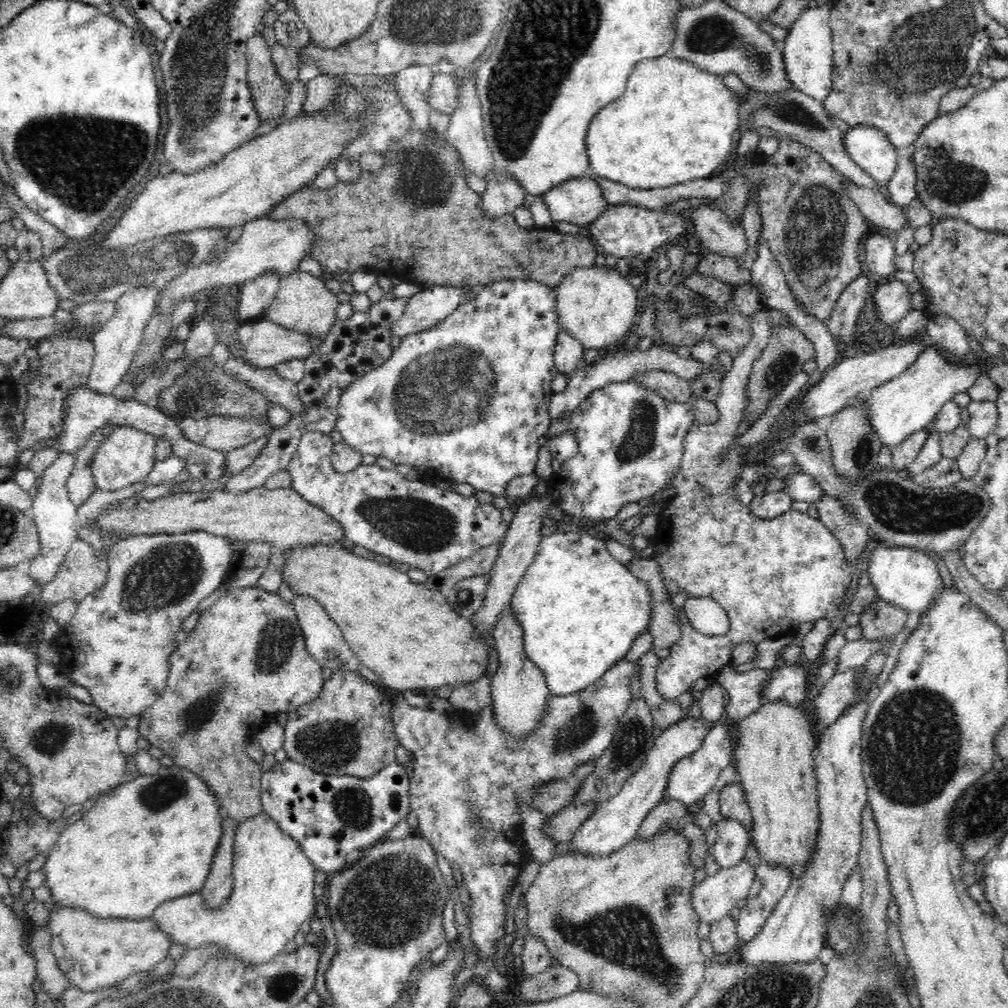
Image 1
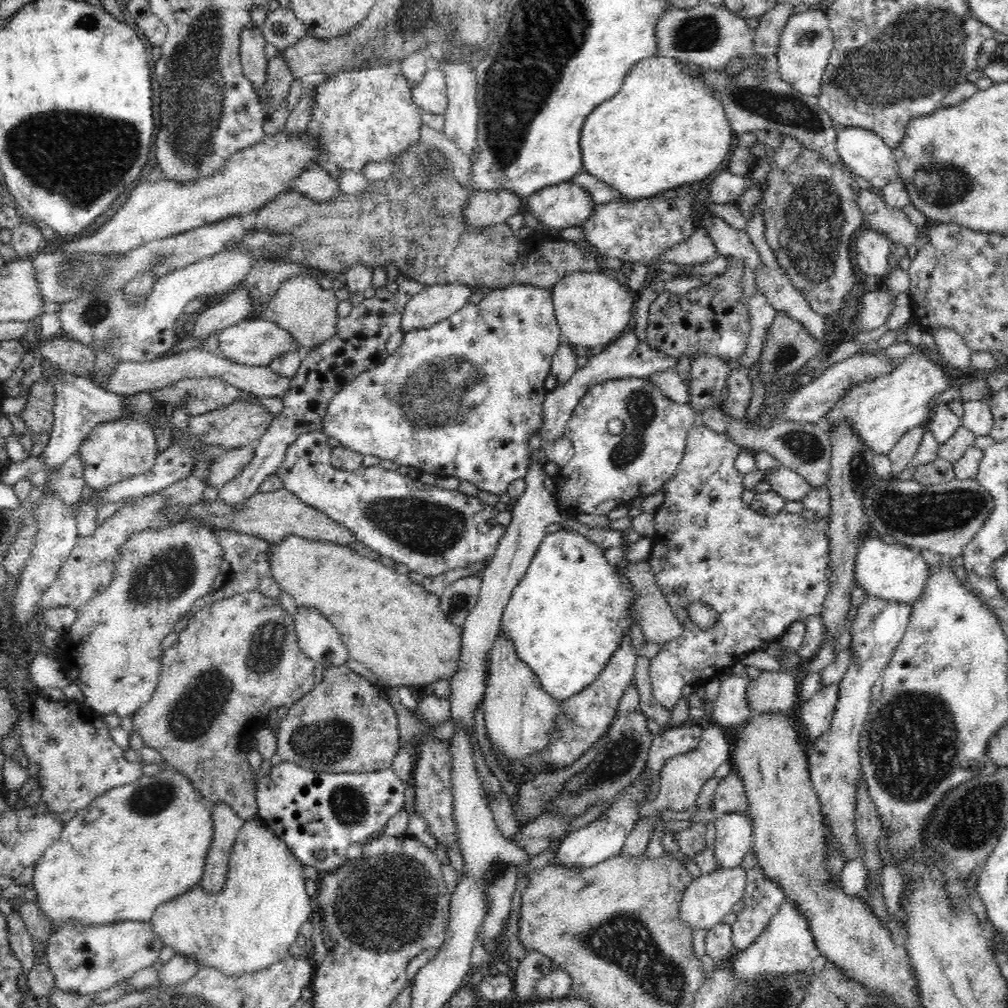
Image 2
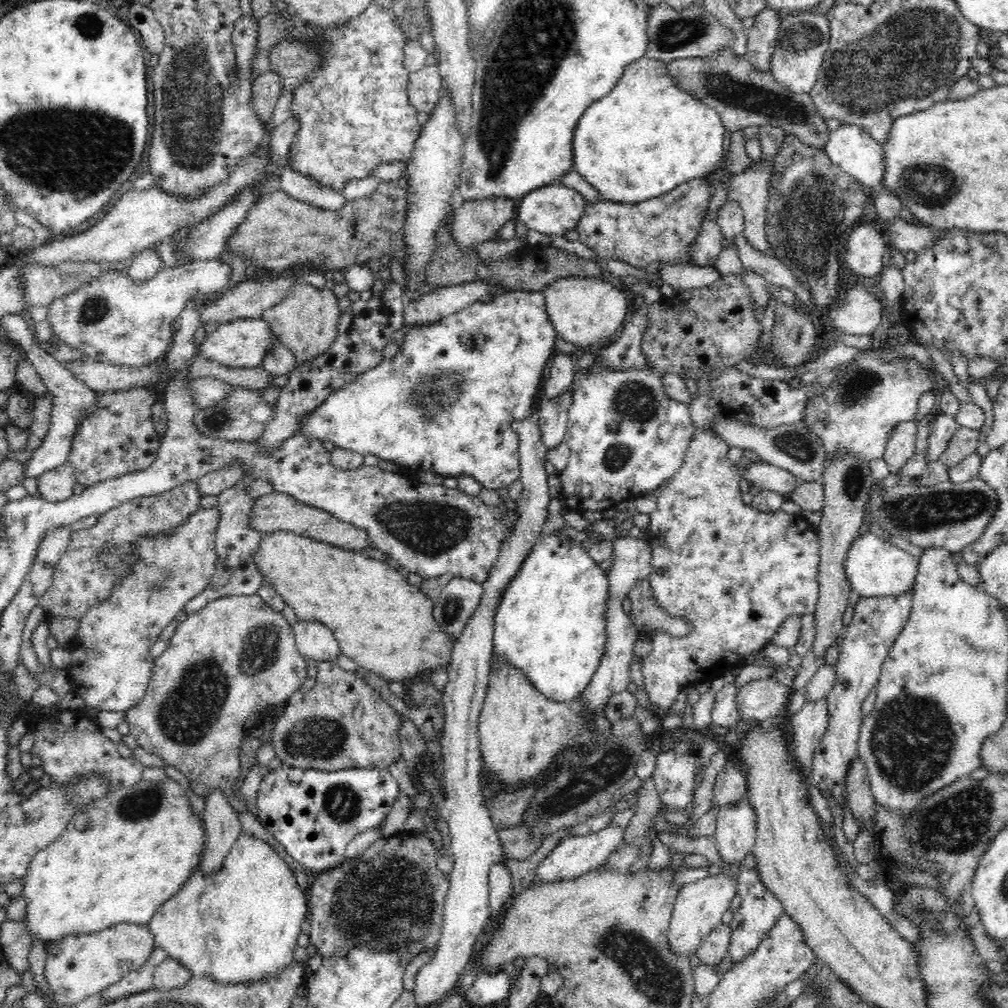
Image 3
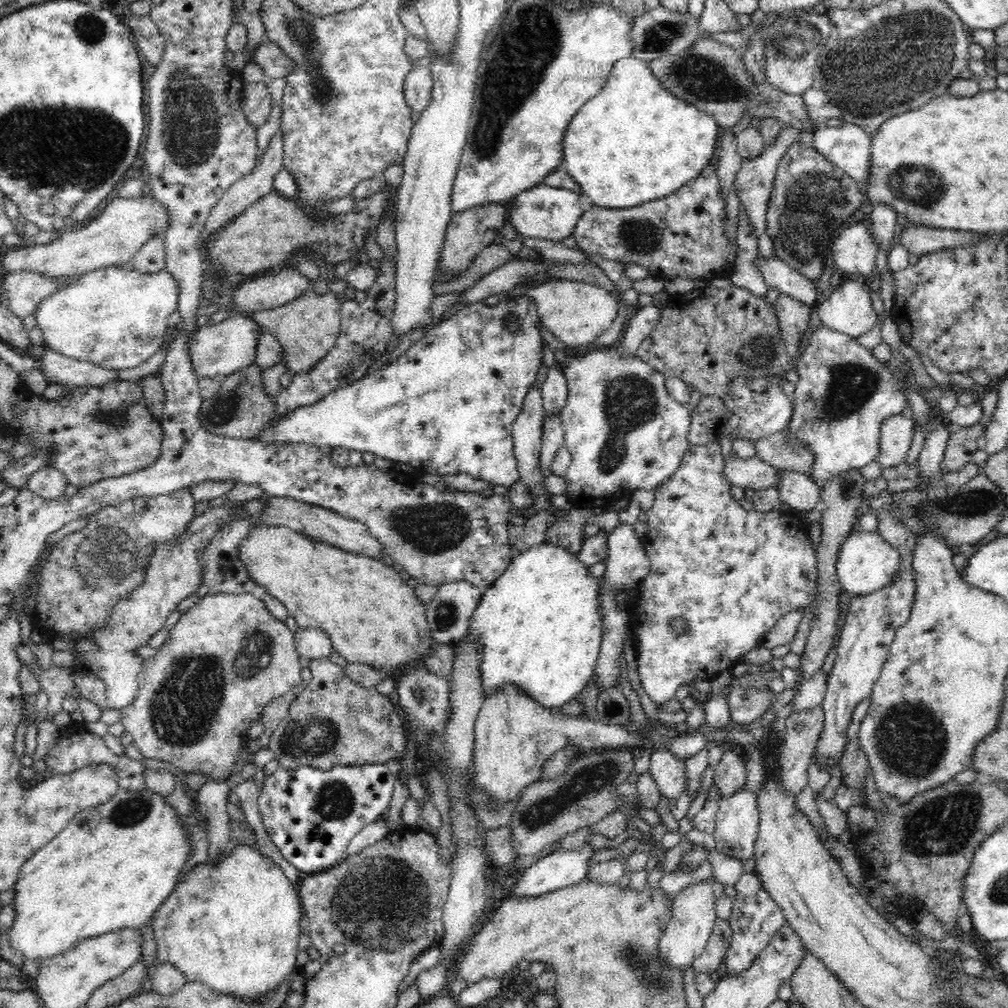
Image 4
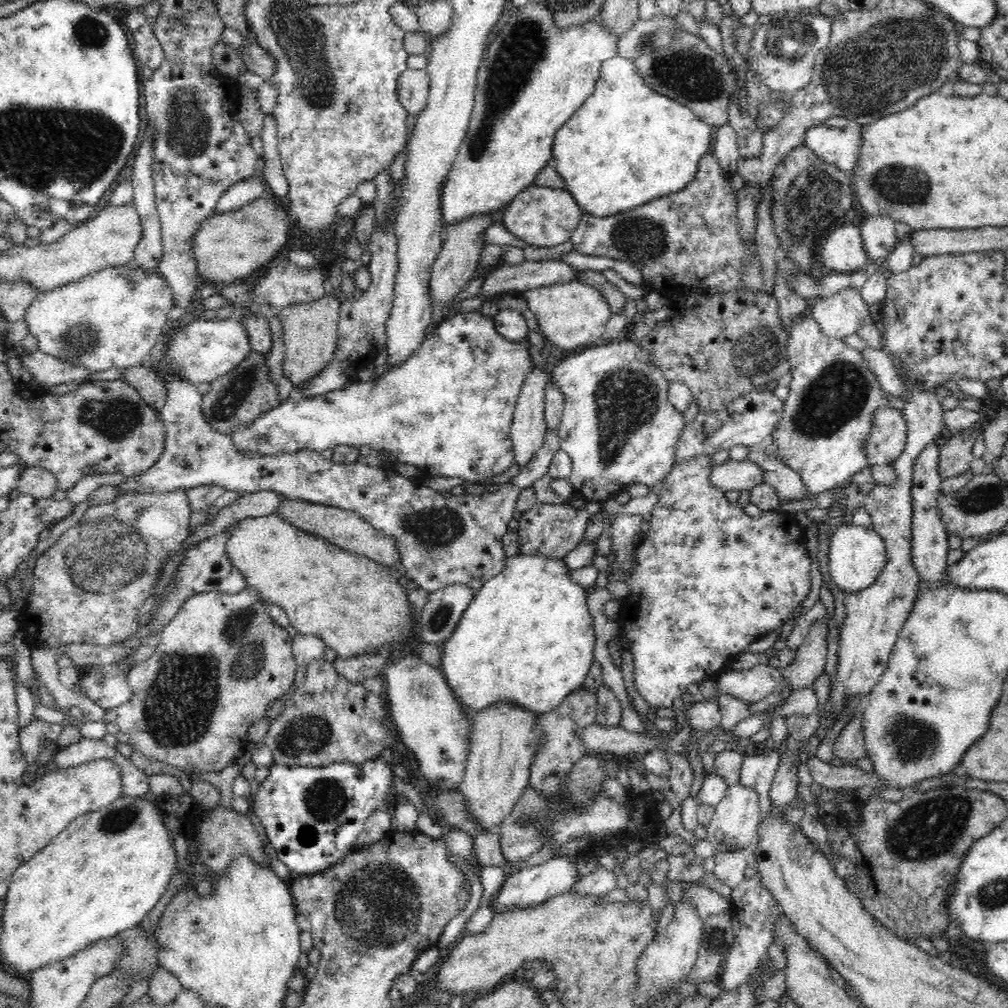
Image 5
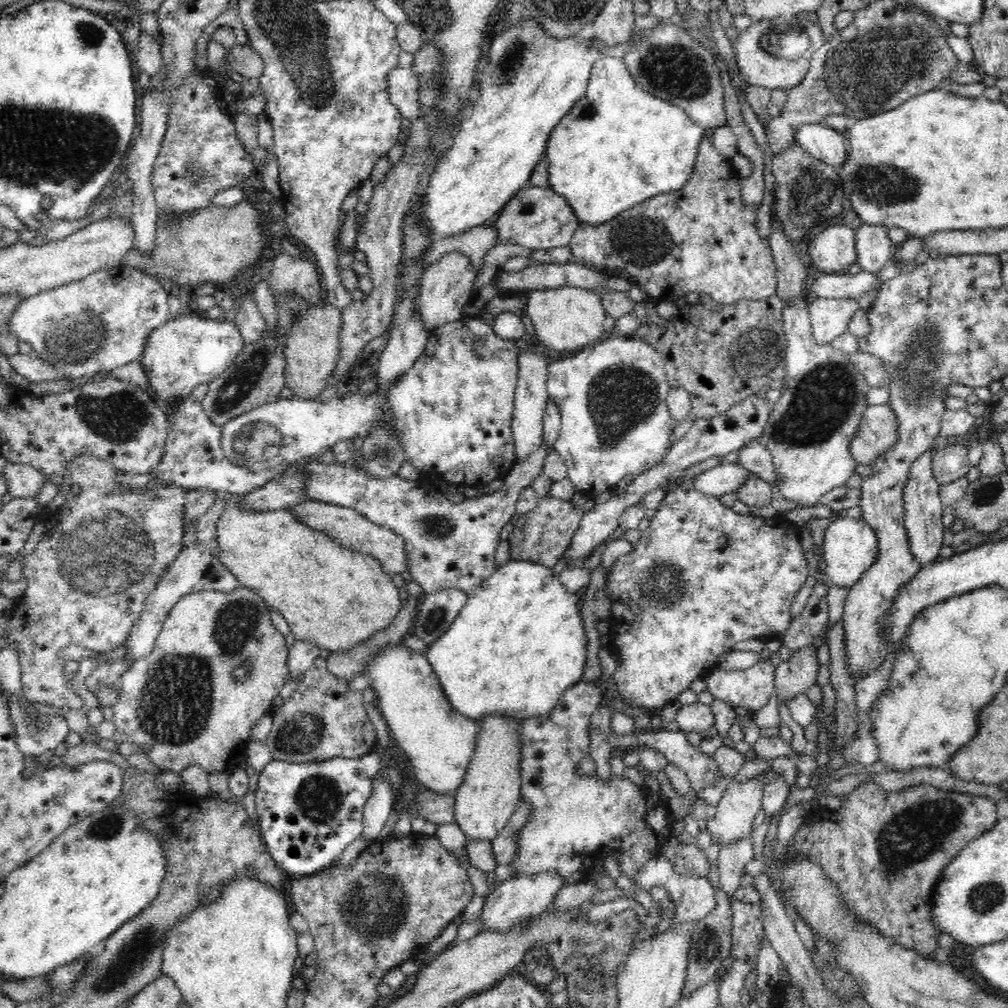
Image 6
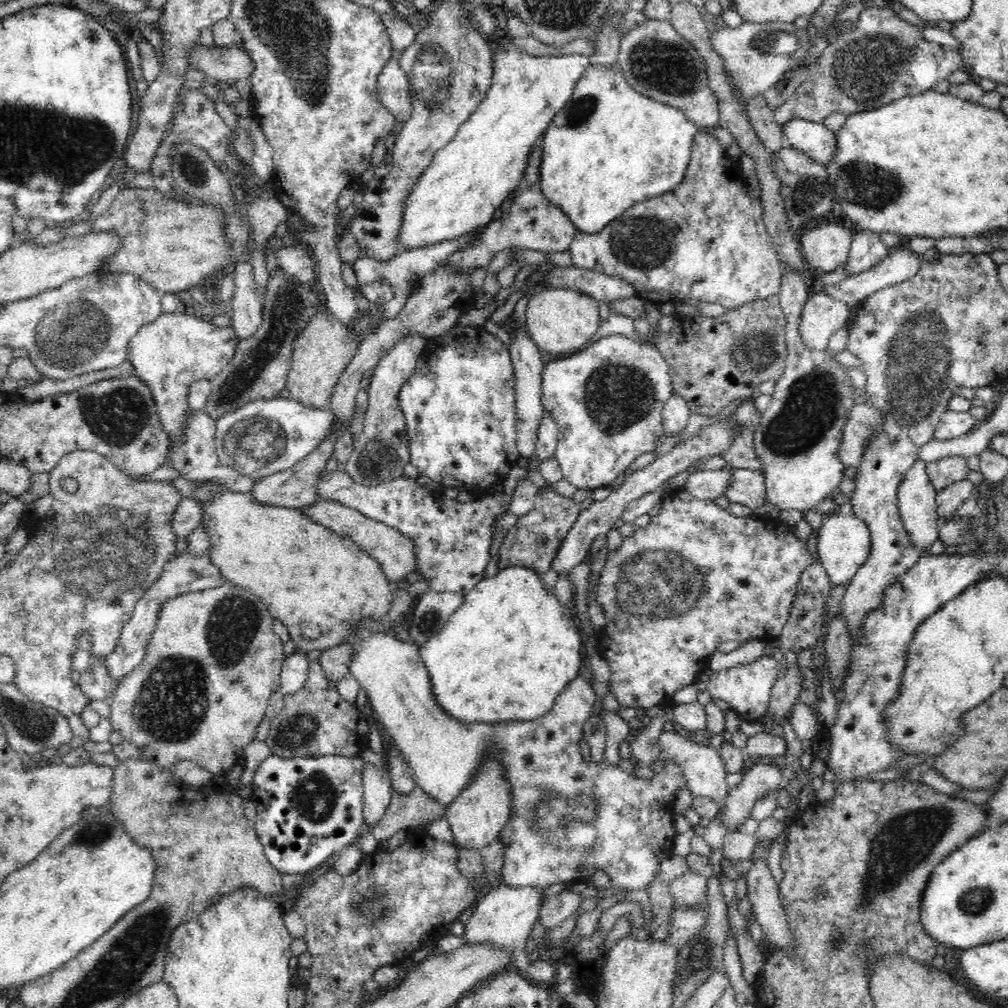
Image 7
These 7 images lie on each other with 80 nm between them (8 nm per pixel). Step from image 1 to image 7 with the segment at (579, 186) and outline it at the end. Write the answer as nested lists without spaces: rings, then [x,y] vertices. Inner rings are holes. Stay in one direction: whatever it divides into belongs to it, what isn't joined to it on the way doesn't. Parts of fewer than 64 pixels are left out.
[[[522,189],[516,192],[516,196],[510,204],[511,208],[506,213],[480,229],[480,238],[476,238],[466,248],[454,252],[444,264],[470,276],[476,268],[485,268],[487,270],[491,261],[505,249],[522,248],[538,250],[546,254],[565,252],[570,249],[577,232],[576,227],[560,211],[560,207],[554,207],[554,205],[550,205],[544,199],[544,195],[542,195],[540,190],[532,190],[531,192],[530,190]]]

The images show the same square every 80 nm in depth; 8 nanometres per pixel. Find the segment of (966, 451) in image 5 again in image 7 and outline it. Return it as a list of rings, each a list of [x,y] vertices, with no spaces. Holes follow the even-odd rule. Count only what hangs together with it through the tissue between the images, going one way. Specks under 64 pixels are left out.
[[[947,456],[926,466],[928,478],[937,493],[952,483],[966,479],[968,471],[967,458],[964,456]]]

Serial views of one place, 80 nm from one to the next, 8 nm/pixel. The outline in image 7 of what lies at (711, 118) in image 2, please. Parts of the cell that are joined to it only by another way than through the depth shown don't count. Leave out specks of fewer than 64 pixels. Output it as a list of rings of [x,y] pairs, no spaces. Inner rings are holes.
[[[614,62],[612,66],[602,66],[601,64],[590,65],[586,69],[586,72],[577,80],[570,100],[554,115],[549,127],[546,128],[544,136],[541,138],[543,157],[540,163],[540,192],[542,192],[544,199],[550,205],[560,207],[560,211],[570,219],[572,225],[576,227],[577,232],[598,234],[606,226],[609,226],[610,222],[625,214],[626,210],[629,210],[632,206],[638,204],[638,202],[670,193],[680,186],[691,159],[694,135],[698,131],[699,128],[689,118],[686,118],[686,115],[681,110],[675,109],[673,106],[668,106],[666,103],[658,102],[644,94],[640,94],[636,89],[631,87],[622,76],[617,62]]]

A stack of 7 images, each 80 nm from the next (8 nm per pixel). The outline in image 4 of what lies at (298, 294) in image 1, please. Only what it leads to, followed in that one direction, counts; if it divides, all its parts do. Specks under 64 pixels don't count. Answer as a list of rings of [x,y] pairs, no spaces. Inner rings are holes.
[[[331,290],[326,294],[306,294],[306,296],[300,296],[288,304],[284,304],[284,306],[254,312],[249,318],[276,336],[283,346],[287,372],[298,376],[298,374],[312,370],[336,346],[341,330],[339,298],[340,296]]]

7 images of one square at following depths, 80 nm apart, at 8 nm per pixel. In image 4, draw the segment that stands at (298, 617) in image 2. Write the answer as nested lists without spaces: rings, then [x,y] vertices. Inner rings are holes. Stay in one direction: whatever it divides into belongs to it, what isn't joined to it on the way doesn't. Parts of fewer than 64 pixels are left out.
[[[298,628],[294,636],[296,650],[306,660],[328,658],[334,651],[330,637],[319,628]]]

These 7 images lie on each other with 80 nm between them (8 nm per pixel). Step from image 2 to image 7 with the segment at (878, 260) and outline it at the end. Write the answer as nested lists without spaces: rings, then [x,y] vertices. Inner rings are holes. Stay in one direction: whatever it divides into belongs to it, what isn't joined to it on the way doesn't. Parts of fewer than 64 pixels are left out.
[[[833,224],[802,231],[797,240],[802,245],[808,267],[825,273],[845,266],[853,242],[850,230]]]

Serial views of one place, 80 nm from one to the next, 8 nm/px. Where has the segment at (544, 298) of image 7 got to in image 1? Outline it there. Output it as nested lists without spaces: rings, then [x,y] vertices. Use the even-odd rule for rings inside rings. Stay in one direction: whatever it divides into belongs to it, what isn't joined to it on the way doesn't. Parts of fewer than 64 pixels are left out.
[[[590,267],[571,270],[555,288],[557,316],[560,327],[572,335],[585,348],[608,348],[620,345],[633,326],[638,309],[636,289],[620,275],[616,268]]]

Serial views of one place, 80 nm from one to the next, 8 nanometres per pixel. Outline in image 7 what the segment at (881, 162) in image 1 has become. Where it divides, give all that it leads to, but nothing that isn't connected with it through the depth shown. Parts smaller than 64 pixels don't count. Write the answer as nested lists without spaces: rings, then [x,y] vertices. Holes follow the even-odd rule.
[[[795,118],[785,122],[781,129],[786,145],[801,150],[816,162],[827,163],[836,152],[835,134],[823,122]]]

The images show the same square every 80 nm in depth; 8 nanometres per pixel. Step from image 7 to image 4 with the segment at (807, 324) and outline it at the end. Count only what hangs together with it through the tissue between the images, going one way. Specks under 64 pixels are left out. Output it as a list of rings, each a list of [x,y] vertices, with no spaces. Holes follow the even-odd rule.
[[[860,278],[845,280],[827,300],[816,305],[816,314],[825,328],[853,338],[866,334],[878,323],[870,301],[870,291],[864,289]]]

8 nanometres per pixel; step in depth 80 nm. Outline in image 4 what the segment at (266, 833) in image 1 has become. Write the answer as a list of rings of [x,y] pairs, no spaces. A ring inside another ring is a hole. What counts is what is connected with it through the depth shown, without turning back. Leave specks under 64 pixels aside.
[[[240,844],[230,852],[228,858],[222,860],[220,866],[210,866],[202,863],[194,866],[187,874],[185,881],[178,882],[170,896],[159,906],[151,920],[157,947],[157,963],[175,966],[186,977],[186,983],[201,982],[214,992],[221,992],[226,996],[237,996],[241,1000],[260,1002],[264,998],[271,997],[276,992],[276,988],[298,969],[296,967],[296,954],[298,954],[300,934],[304,932],[303,929],[300,929],[300,916],[302,915],[303,905],[299,898],[298,886],[292,885],[290,880],[282,873],[282,869],[274,864],[269,856],[262,854],[259,845],[246,846]]]

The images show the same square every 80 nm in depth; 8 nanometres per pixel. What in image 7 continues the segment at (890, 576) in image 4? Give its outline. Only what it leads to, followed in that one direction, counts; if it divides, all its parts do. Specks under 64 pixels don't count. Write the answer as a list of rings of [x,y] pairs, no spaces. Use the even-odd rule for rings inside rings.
[[[835,511],[823,520],[823,524],[816,534],[818,562],[830,575],[834,586],[847,585],[862,563],[869,557],[871,536],[868,525],[854,514],[848,516]]]

